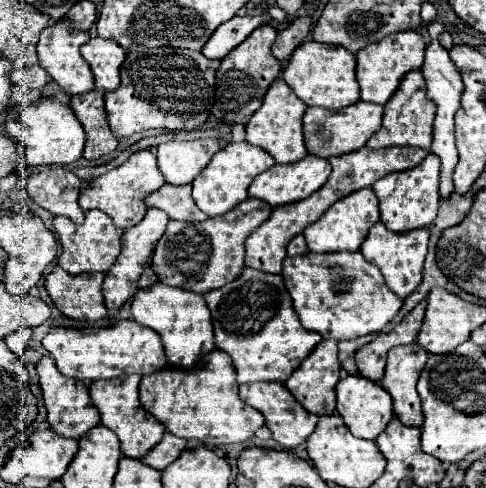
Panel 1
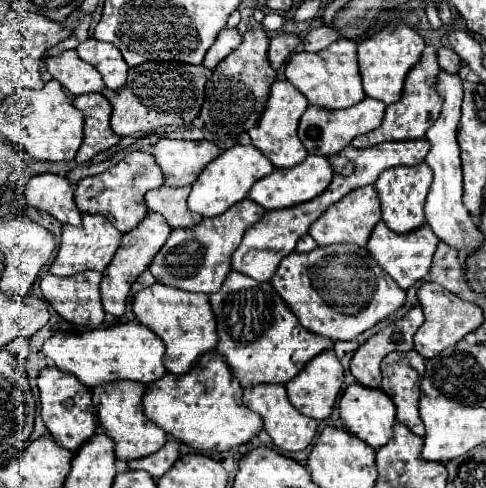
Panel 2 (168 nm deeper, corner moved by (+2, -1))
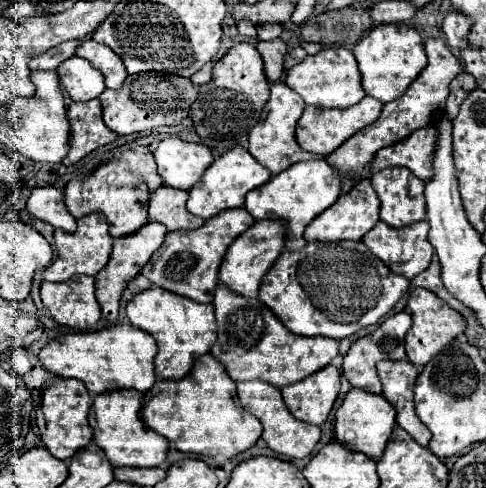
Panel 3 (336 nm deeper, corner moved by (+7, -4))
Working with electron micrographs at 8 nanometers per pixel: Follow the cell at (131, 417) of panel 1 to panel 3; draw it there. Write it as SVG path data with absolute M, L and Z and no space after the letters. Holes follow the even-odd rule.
M118 389L112 393L100 393L94 397L94 443L106 453L114 467L158 467L168 453L168 439L148 429L140 417L144 393L136 389Z

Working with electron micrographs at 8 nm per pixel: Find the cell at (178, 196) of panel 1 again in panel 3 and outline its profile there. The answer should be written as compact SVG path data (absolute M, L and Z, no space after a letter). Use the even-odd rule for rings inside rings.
M160 187L150 195L150 219L166 225L168 231L178 229L198 229L204 225L204 219L188 213L186 209L188 191Z

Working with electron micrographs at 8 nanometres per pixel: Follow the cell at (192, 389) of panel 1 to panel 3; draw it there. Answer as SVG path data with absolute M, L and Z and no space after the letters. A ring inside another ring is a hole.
M210 353L194 361L188 377L180 381L156 381L142 409L142 419L152 431L176 443L178 451L196 455L234 457L250 449L262 435L262 423L242 409L236 383Z

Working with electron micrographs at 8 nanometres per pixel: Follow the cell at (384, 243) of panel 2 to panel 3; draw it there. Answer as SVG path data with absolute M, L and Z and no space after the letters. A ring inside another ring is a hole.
M378 221L378 223L374 225L374 229L364 235L362 243L364 243L376 257L380 257L380 259L392 269L392 273L404 275L406 279L412 279L412 277L416 277L418 273L422 273L424 269L428 269L430 259L432 259L432 255L434 255L434 247L432 247L430 241L428 241L428 223L426 223L426 221L412 223L412 225L402 227L402 229L396 229L396 227L386 225L384 221Z

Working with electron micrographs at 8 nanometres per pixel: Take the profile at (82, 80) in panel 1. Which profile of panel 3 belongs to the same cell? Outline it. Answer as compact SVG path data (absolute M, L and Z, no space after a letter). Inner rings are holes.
M70 57L56 71L72 101L90 101L106 89L102 73L82 57Z

